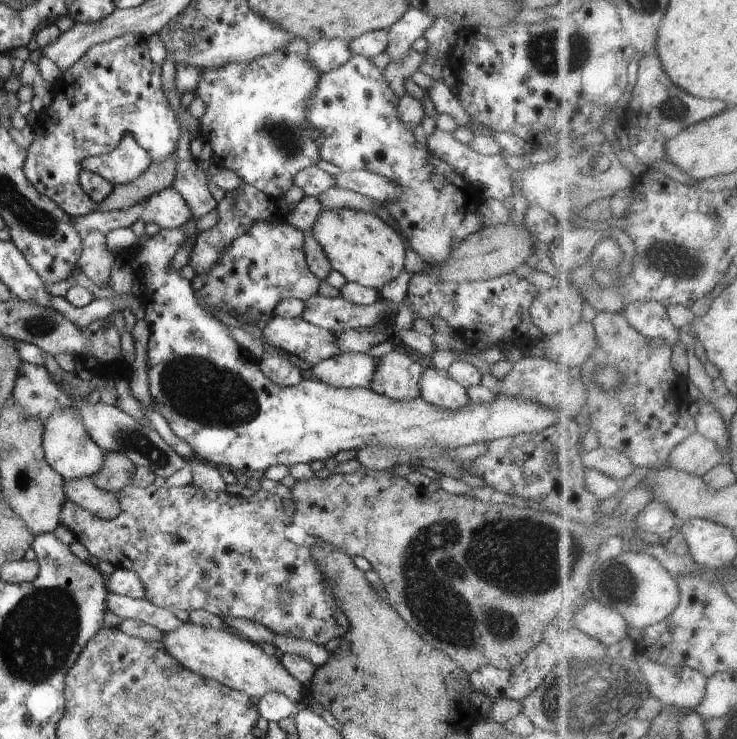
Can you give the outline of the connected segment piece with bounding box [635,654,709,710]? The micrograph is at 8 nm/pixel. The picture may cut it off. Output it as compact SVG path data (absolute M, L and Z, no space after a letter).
M637 654L635 658L651 687L653 697L657 697L664 705L697 710L706 699L709 678L701 671L686 666L664 665L640 654Z

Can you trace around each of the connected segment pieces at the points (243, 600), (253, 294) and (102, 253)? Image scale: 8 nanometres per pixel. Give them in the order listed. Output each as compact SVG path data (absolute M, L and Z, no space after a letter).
M128 484L115 493L115 498L120 504L120 515L111 520L103 520L92 515L88 510L78 506L74 502L67 499L62 504L60 512L60 526L68 528L75 537L75 540L80 543L88 551L89 557L96 557L100 561L108 561L116 569L127 569L134 572L142 582L145 598L155 606L170 610L175 613L177 610L186 610L190 613L192 610L201 609L205 612L214 614L220 619L225 617L240 618L250 620L272 630L276 635L288 636L294 639L304 639L311 641L324 647L332 638L341 638L348 630L349 623L347 617L338 609L335 604L336 600L329 590L327 581L323 578L320 570L312 561L311 553L308 546L298 546L286 539L284 530L287 526L284 504L282 498L277 495L272 495L264 490L243 498L240 495L232 495L228 492L205 492L196 488L196 486L188 485L184 487L166 488L155 487L149 485L147 488L137 488L134 484Z
M284 218L274 223L257 223L249 232L232 242L220 256L220 261L209 271L208 275L194 276L191 286L196 297L204 307L210 310L214 306L232 316L242 314L254 320L265 321L273 316L274 308L283 299L306 301L318 293L320 282L309 270L303 252L305 232L293 228Z
M98 230L89 231L83 238L78 266L97 287L109 284L115 256L107 248L106 236Z

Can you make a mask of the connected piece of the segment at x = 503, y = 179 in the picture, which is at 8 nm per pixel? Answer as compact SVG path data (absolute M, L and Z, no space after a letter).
M437 127L426 138L427 150L436 157L443 159L448 165L451 165L456 171L463 174L464 178L470 182L472 188L480 192L482 200L493 199L511 207L513 184L511 183L512 169L502 155L482 155L474 151L468 144L458 140L454 134L442 132Z

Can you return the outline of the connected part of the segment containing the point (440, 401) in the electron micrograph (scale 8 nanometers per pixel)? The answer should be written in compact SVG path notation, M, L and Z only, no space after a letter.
M426 369L419 386L425 402L446 411L462 409L471 402L467 390L449 378L444 370Z

